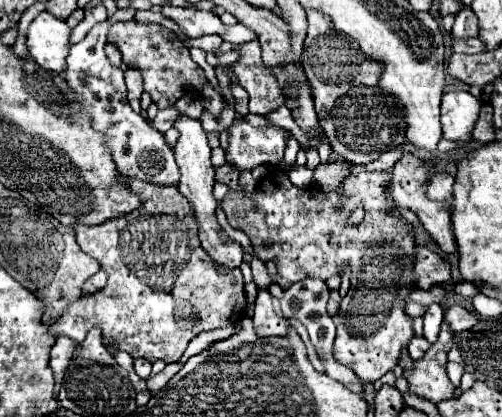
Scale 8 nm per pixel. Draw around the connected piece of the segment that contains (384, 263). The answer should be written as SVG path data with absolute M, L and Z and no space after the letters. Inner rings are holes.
M225 163L223 167L217 167L215 173L217 181L229 187L221 203L229 225L249 237L255 247L255 255L263 263L273 261L277 265L273 283L281 289L289 289L291 283L307 277L326 281L327 277L341 273L343 265L349 265L351 293L345 295L335 315L337 337L333 357L341 365L353 369L365 383L373 383L391 371L399 363L401 347L413 337L413 319L405 313L405 297L415 287L411 265L415 265L417 245L415 229L393 215L387 195L391 173L361 171L357 175L349 175L343 183L341 195L317 189L299 189L279 169L271 169L269 175L257 183L257 189L251 195L245 195L239 185L241 171ZM333 199L335 203L341 201L345 209L333 209ZM357 207L363 209L365 217L359 225L349 225L347 219ZM241 213L245 213L247 219L241 219ZM267 239L273 239L275 245L263 247L263 241Z

